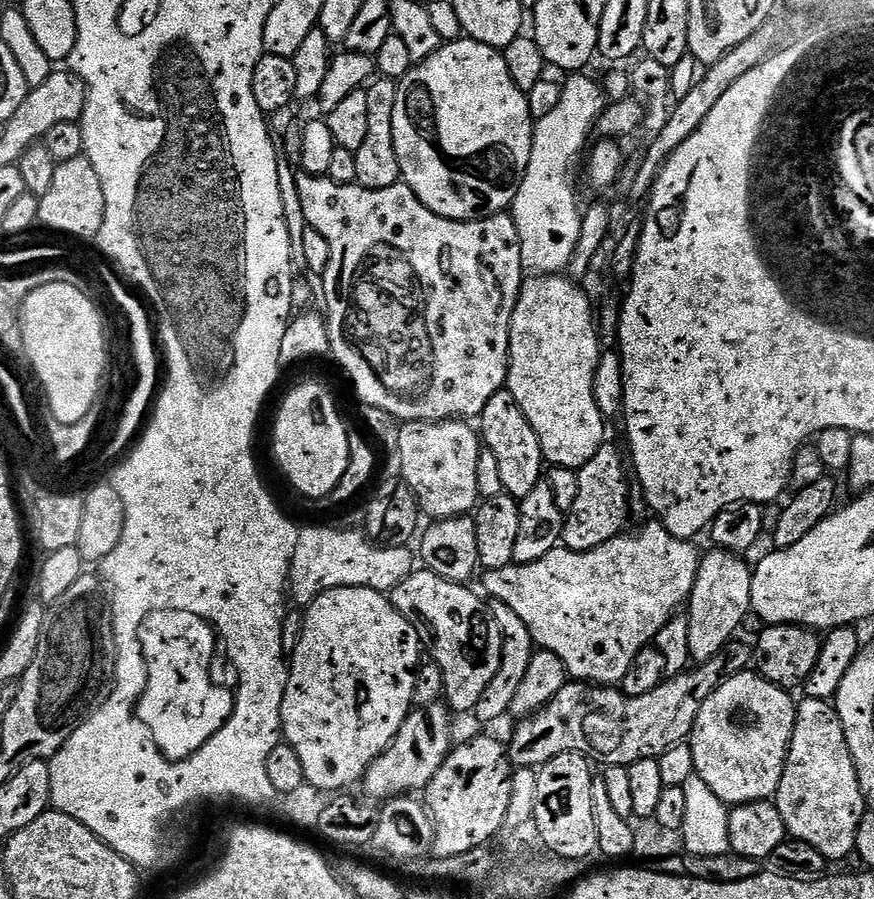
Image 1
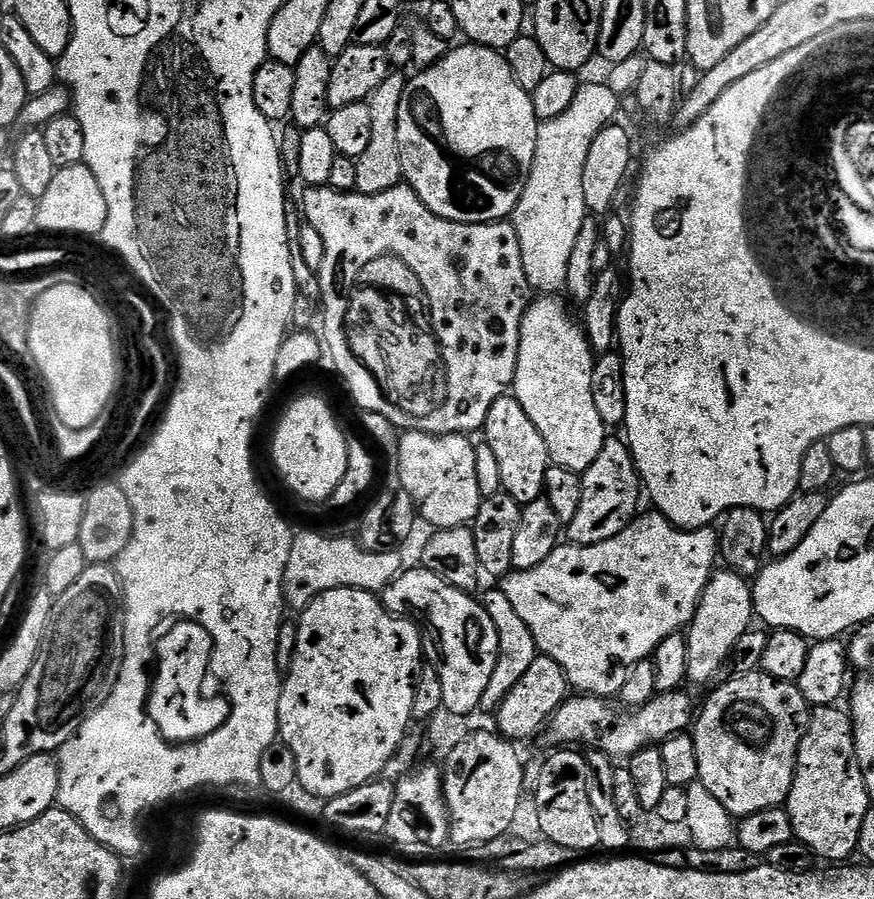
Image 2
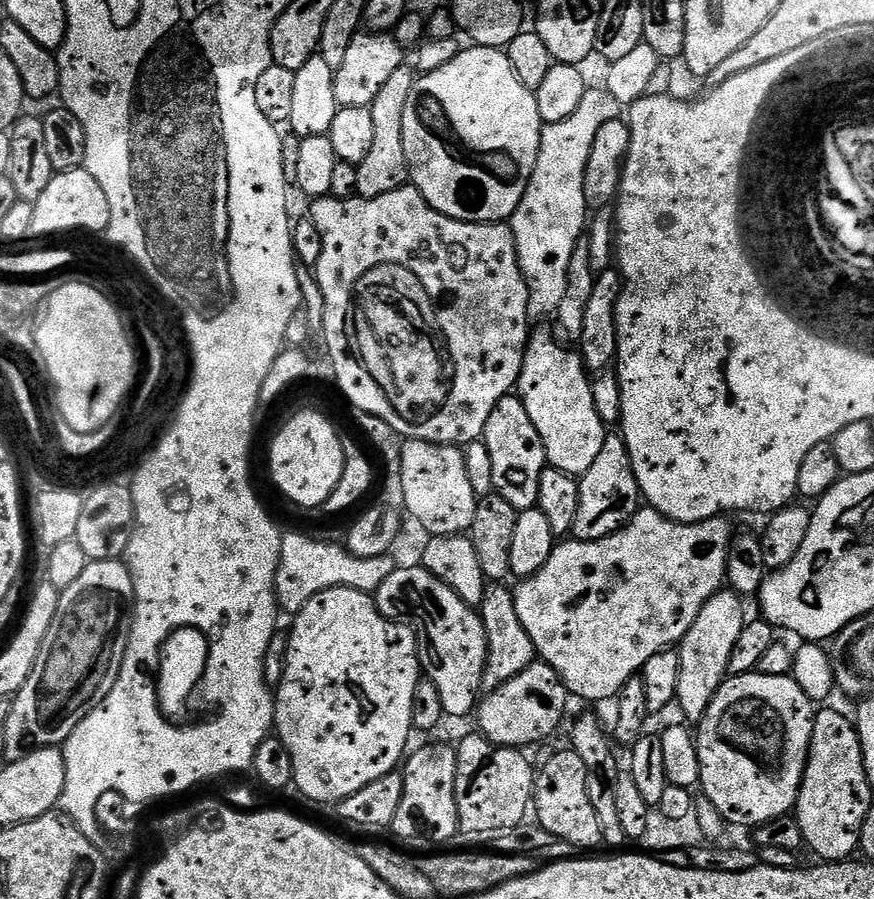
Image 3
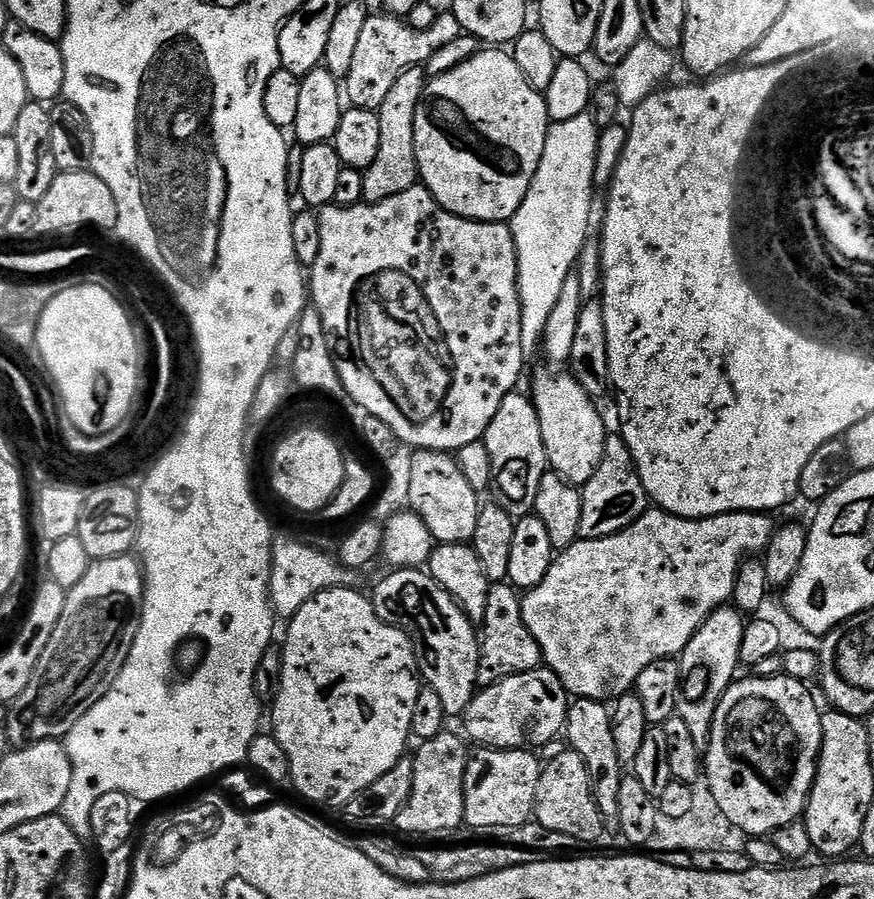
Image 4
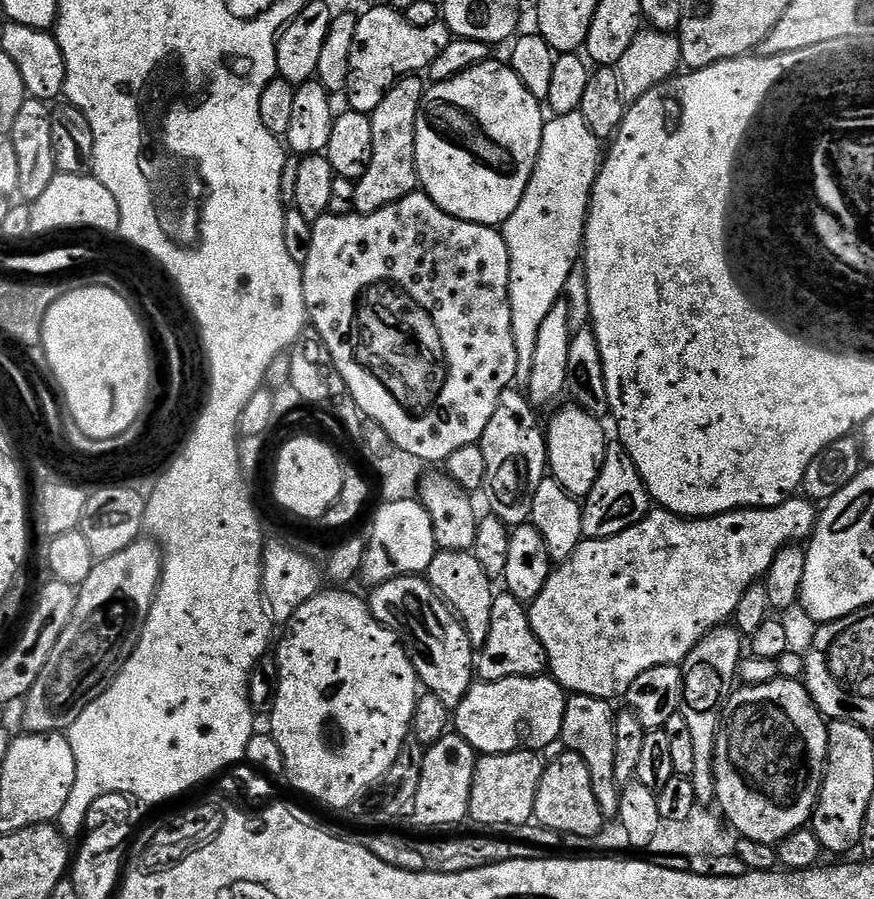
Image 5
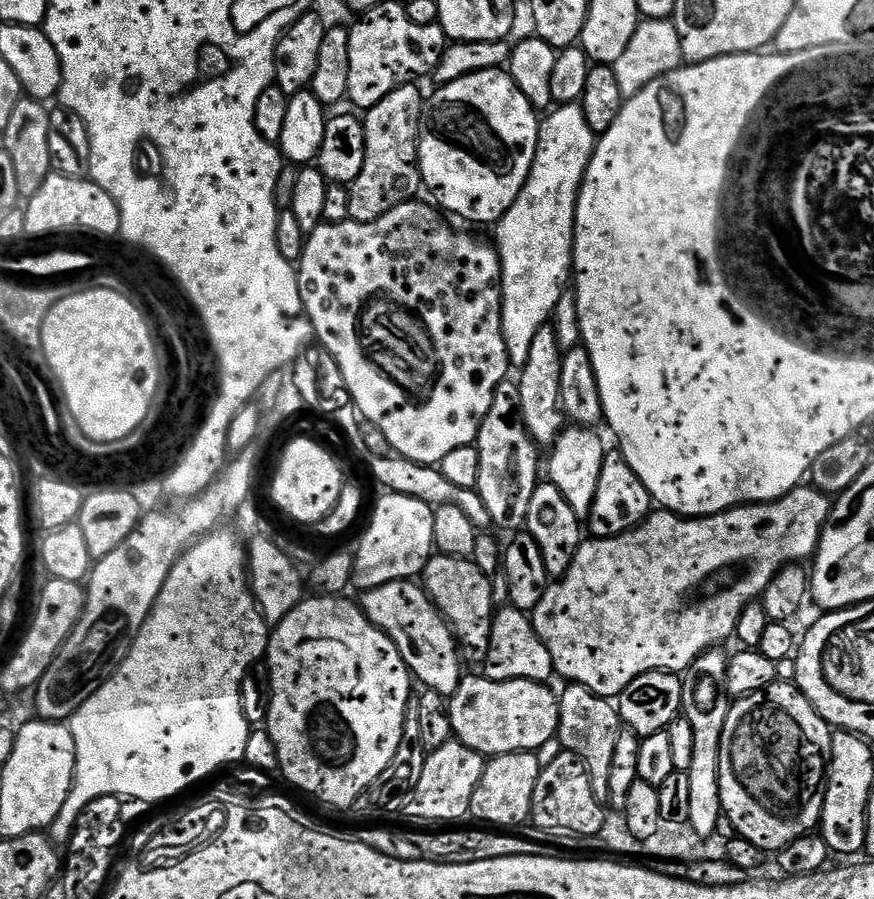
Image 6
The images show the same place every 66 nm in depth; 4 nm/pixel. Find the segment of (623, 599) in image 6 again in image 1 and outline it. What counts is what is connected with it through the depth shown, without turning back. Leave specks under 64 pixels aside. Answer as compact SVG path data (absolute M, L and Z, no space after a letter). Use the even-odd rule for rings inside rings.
M651 523L642 525L633 536L621 534L594 550L572 552L569 548L557 546L554 550L550 550L550 554L546 554L546 558L538 558L538 562L530 562L529 564L513 562L502 570L487 570L483 573L484 588L489 592L489 597L492 600L510 606L510 610L514 610L514 614L518 614L518 618L522 618L522 622L526 622L526 626L532 635L533 645L539 646L543 651L550 654L558 654L558 658L562 658L568 675L573 681L601 686L623 685L626 670L630 670L630 662L634 662L634 658L640 653L640 650L649 647L655 641L658 630L662 630L662 626L666 626L666 622L670 622L672 617L687 605L688 596L694 590L694 578L698 578L698 566L702 555L701 549L696 549L692 540L674 538L664 529L663 524Z

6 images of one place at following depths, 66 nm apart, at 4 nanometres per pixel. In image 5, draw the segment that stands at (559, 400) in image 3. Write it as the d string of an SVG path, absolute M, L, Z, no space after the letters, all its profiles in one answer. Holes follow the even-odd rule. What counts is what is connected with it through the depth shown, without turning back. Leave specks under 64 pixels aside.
M575 406L567 407L557 407L552 421L546 424L548 468L551 479L557 480L571 496L583 498L590 494L590 490L594 490L594 482L598 482L610 440L604 437L604 428L600 425L603 423L597 417Z

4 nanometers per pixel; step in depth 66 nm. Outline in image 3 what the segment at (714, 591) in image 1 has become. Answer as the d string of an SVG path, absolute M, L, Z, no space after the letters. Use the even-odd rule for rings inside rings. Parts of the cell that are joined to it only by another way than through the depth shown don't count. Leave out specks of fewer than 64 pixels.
M731 590L716 592L710 598L710 602L706 602L706 606L698 610L694 626L690 626L690 630L680 641L678 645L680 669L675 703L678 708L680 704L681 710L684 711L685 721L699 722L703 718L714 694L718 694L718 690L729 675L734 646L738 642L738 634L742 634L746 623L744 604L745 601Z

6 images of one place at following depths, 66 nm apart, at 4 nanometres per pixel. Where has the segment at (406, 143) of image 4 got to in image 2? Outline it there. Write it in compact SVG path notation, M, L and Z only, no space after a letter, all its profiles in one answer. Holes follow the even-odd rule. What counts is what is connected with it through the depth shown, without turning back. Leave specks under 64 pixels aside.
M389 71L387 78L374 90L366 103L370 106L371 133L366 150L355 160L358 166L357 192L362 194L382 194L391 188L401 187L404 180L402 158L398 154L398 106L402 106L402 90L406 90L409 77L403 71Z

